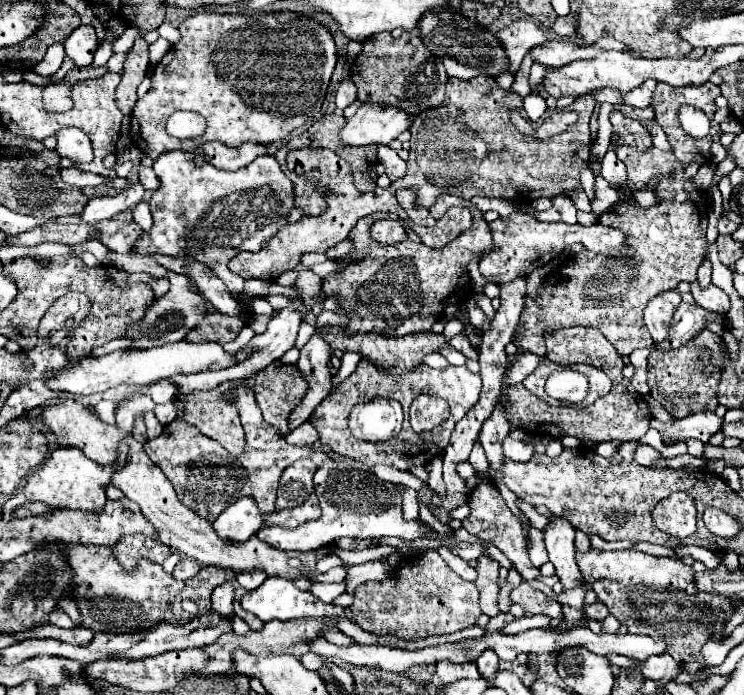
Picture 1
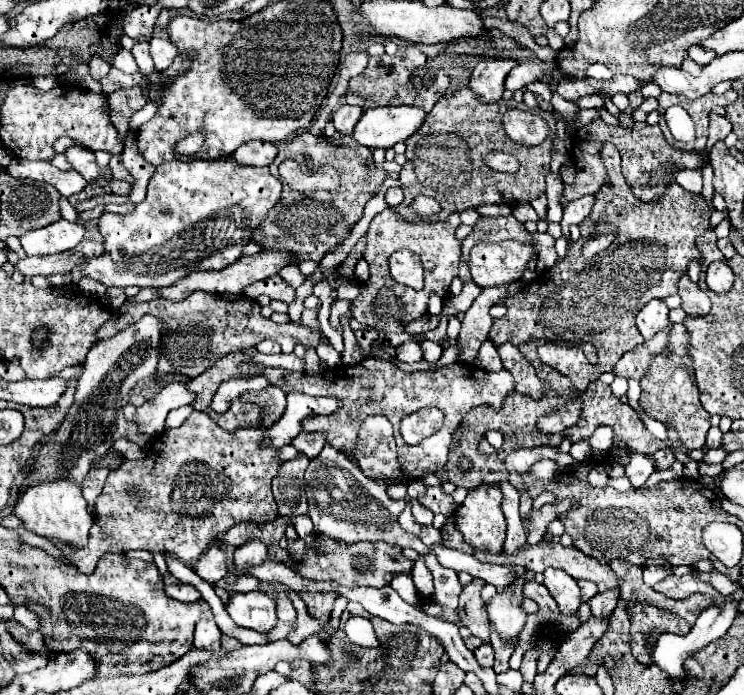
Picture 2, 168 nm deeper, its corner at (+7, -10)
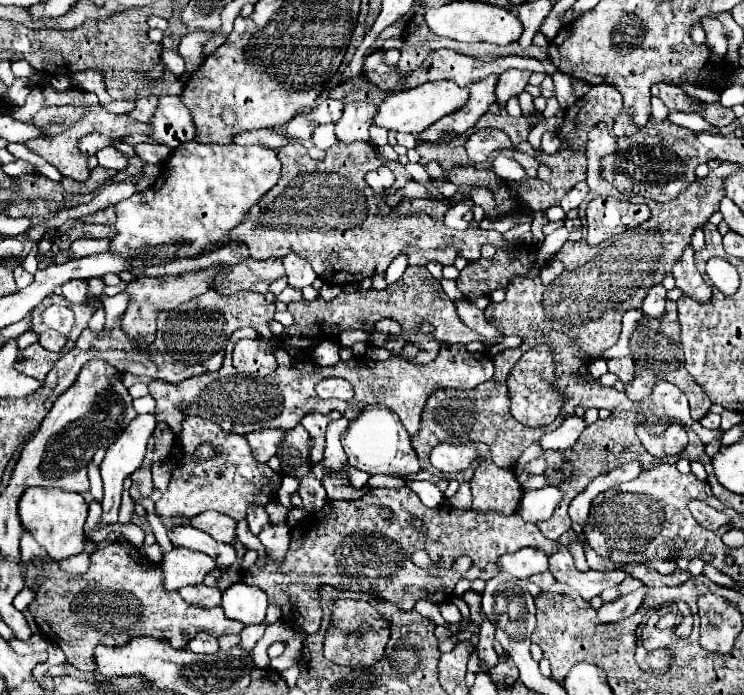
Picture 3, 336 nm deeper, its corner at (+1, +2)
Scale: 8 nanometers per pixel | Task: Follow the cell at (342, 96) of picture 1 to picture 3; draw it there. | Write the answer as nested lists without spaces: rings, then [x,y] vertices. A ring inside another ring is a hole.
[[[352,102],[344,106],[342,118],[336,122],[336,138],[344,144],[370,142],[368,128],[372,126],[376,106],[368,102]]]

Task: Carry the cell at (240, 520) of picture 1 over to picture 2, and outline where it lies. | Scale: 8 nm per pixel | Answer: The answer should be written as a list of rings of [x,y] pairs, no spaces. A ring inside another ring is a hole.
[[[214,544],[208,552],[204,552],[200,556],[200,560],[194,564],[194,572],[206,580],[216,584],[218,580],[222,580],[228,572],[228,550],[222,550],[220,544]]]

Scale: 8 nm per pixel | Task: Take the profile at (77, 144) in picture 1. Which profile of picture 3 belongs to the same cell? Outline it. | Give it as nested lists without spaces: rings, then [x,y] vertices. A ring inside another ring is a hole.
[[[102,148],[102,150],[96,152],[96,156],[98,156],[98,164],[100,164],[102,168],[110,168],[110,170],[116,170],[116,172],[126,170],[128,160],[130,160],[130,158],[128,158],[126,154],[122,154],[118,148]]]

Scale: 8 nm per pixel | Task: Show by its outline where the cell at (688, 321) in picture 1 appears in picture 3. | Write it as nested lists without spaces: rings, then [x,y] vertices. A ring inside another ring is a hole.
[[[632,356],[608,360],[608,372],[616,374],[620,382],[630,382],[630,380],[634,380],[634,362],[632,362]]]

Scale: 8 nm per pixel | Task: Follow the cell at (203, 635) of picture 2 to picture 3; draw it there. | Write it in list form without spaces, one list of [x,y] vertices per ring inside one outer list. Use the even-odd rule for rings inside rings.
[[[200,632],[188,642],[188,648],[194,654],[216,654],[218,652],[218,640],[214,636],[208,636],[206,632]]]

